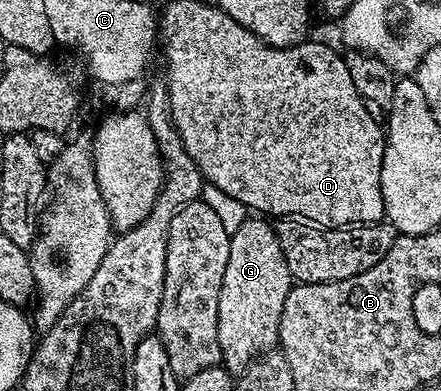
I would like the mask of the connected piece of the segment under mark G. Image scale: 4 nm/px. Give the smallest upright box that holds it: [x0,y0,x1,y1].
[218,218,294,374]

